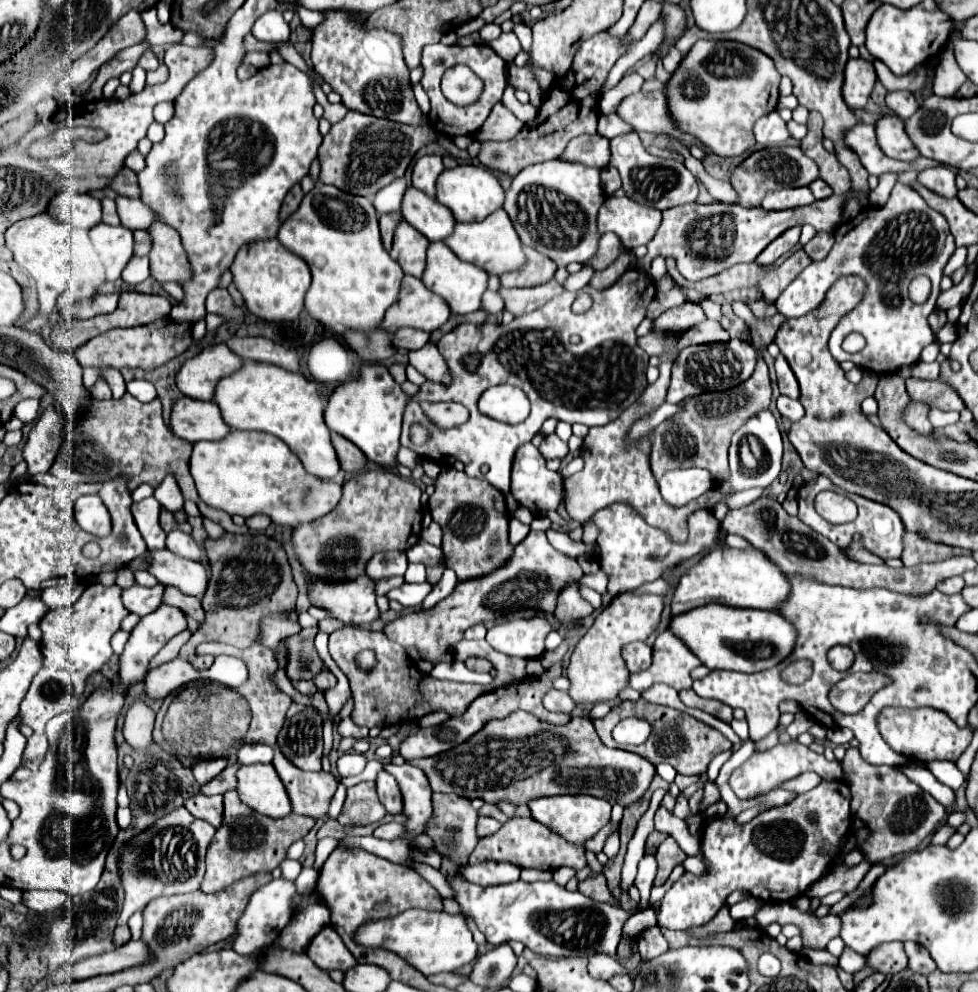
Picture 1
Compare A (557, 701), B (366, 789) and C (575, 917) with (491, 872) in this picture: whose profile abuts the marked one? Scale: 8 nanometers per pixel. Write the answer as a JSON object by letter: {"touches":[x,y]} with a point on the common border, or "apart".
{"A":"apart","B":"apart","C":{"touches":[490,884]}}

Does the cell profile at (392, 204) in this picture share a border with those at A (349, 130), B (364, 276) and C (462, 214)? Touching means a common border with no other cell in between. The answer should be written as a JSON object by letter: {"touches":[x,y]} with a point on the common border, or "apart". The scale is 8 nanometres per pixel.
{"A":{"touches":[387,185]},"B":{"touches":[374,206]},"C":"apart"}

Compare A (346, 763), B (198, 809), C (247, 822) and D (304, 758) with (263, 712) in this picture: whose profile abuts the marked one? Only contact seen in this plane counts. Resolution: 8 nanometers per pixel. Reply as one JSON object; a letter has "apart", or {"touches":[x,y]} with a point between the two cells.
{"A":"apart","B":"apart","C":"apart","D":{"touches":[278,732]}}

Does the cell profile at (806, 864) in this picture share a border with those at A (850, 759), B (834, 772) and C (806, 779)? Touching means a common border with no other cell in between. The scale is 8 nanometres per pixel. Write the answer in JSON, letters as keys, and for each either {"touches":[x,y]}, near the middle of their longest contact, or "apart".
{"A":{"touches":[849,795]},"B":{"touches":[832,780]},"C":{"touches":[811,788]}}

